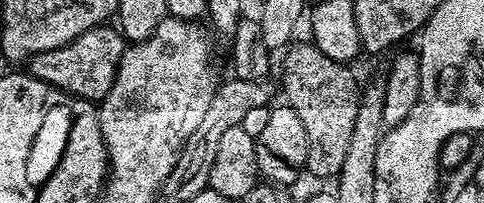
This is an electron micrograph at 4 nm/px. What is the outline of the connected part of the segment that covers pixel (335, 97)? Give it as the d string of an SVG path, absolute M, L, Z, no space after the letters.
M294 43L285 50L286 58L282 61L282 89L286 92L285 104L300 115L300 123L304 123L304 131L308 131L308 159L305 172L314 177L337 178L342 170L344 155L348 152L348 142L352 140L352 127L356 127L356 111L360 100L360 81L354 77L354 69L349 64L328 59L324 51L320 51L313 43L298 45Z

